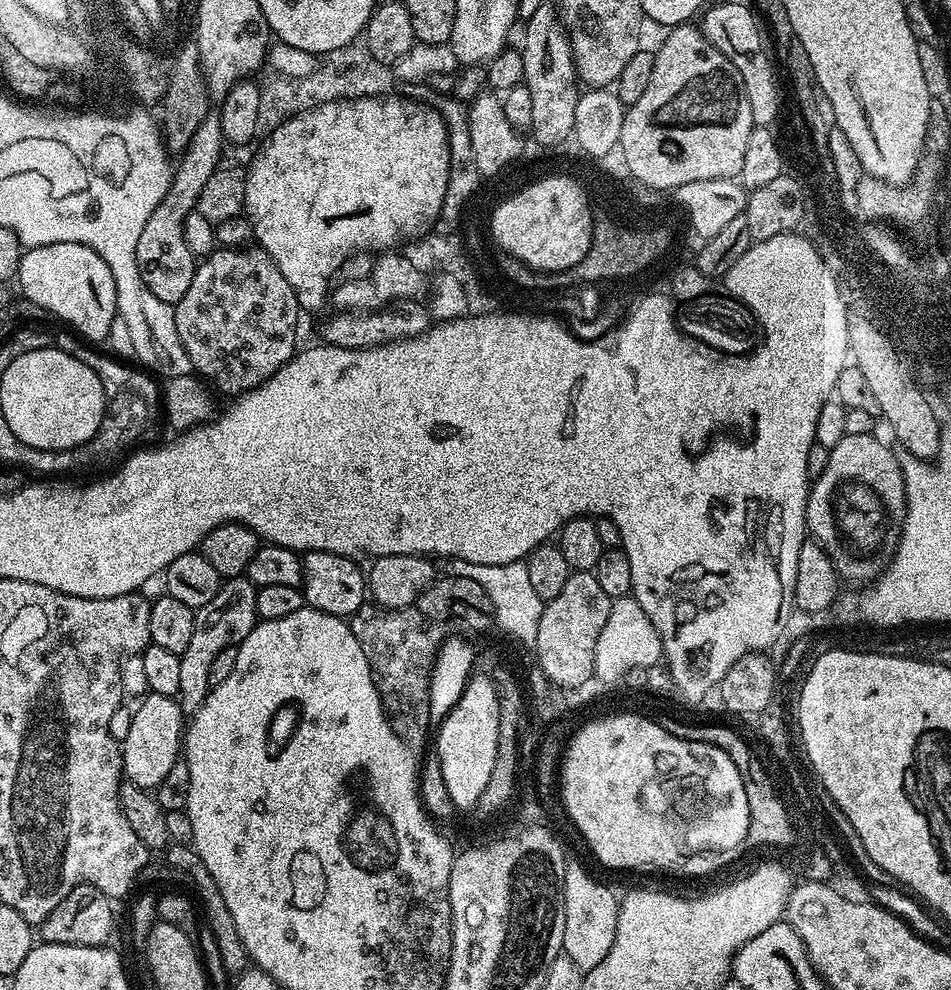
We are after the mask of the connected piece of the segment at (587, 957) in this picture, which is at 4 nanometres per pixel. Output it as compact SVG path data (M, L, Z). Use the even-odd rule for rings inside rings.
M569 863L562 873L564 881L564 950L563 955L571 958L581 970L593 968L610 950L616 933L616 919L620 913L618 896L592 876L587 876L578 865Z

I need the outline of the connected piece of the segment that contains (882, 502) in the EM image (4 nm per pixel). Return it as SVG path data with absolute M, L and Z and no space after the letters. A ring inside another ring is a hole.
M872 434L844 436L842 442L838 442L838 446L827 453L828 461L820 477L811 481L808 494L807 531L811 539L831 557L837 573L850 580L872 580L883 573L888 567L888 561L896 554L896 547L900 545L900 531L904 528L906 490L900 462L897 453L892 453L882 441L875 438Z

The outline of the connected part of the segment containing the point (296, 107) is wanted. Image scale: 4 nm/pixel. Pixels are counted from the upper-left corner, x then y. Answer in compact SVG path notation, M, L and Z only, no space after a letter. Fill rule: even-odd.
M361 54L356 60L356 65L350 66L344 69L342 72L334 70L330 66L319 67L315 72L304 77L281 77L274 76L274 79L264 82L260 87L260 94L258 100L258 117L257 125L255 126L255 132L259 139L264 139L274 129L277 129L282 122L288 120L290 117L296 116L298 113L302 113L303 108L310 106L310 104L316 106L317 100L322 98L326 101L332 101L338 92L348 92L348 94L362 94L362 92L370 92L373 96L385 96L389 95L394 89L394 82L396 83L395 71L384 63L378 62L373 56L367 54Z

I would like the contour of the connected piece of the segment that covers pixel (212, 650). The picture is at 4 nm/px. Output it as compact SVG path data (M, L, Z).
M247 575L233 576L220 585L218 594L206 602L206 606L195 609L194 635L180 656L182 670L178 673L178 697L184 714L194 714L204 705L210 691L210 665L222 650L234 648L244 641L258 623L256 614L257 587Z

